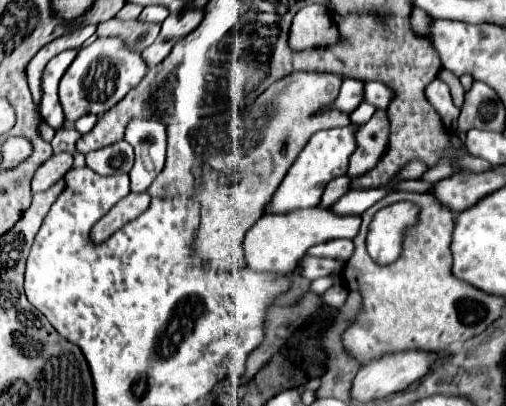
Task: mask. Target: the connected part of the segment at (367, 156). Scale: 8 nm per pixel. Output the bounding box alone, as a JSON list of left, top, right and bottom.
[348,110,390,179]

